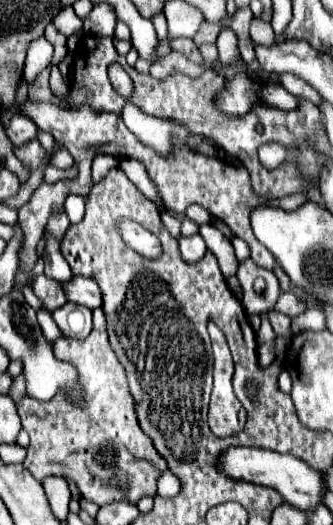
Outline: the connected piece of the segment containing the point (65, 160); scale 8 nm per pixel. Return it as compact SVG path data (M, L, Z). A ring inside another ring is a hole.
M58 150L58 152L50 158L50 164L52 164L54 168L62 168L62 170L66 170L66 168L70 168L70 166L74 164L74 160L72 160L70 152L66 152L66 150Z

